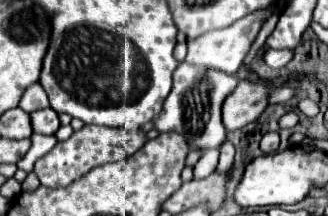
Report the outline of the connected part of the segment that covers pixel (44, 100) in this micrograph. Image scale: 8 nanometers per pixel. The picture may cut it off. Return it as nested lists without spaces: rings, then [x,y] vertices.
[[[34,83],[32,87],[26,87],[26,91],[24,91],[18,107],[20,107],[22,111],[26,111],[26,113],[32,113],[32,111],[38,111],[38,109],[50,107],[48,95],[46,95],[44,87],[42,87],[40,83]]]

